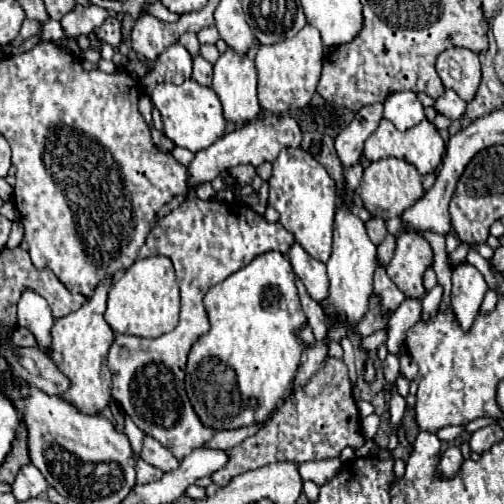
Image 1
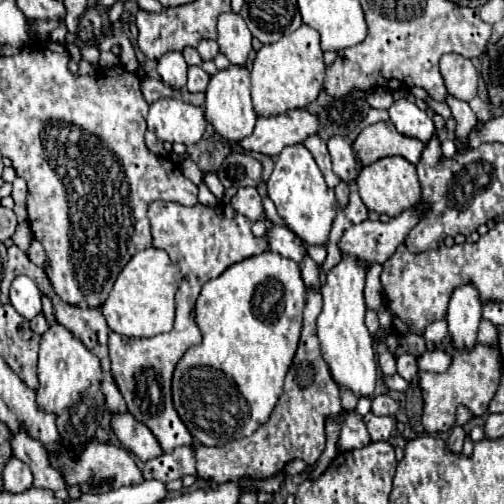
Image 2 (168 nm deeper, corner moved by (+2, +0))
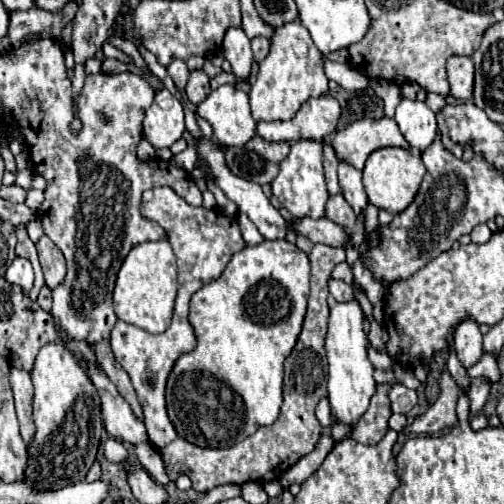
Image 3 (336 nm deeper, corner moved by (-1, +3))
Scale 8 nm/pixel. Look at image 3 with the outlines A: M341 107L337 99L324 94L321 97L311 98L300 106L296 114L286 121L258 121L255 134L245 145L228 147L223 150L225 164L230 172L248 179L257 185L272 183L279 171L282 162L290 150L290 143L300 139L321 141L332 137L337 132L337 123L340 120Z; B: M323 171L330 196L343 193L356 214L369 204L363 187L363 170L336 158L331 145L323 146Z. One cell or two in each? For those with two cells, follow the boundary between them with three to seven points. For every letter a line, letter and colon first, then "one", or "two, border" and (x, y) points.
A: two, border (254, 134), (269, 142), (287, 141), (289, 143)
B: two, border (339, 160), (336, 168), (336, 178), (341, 191)

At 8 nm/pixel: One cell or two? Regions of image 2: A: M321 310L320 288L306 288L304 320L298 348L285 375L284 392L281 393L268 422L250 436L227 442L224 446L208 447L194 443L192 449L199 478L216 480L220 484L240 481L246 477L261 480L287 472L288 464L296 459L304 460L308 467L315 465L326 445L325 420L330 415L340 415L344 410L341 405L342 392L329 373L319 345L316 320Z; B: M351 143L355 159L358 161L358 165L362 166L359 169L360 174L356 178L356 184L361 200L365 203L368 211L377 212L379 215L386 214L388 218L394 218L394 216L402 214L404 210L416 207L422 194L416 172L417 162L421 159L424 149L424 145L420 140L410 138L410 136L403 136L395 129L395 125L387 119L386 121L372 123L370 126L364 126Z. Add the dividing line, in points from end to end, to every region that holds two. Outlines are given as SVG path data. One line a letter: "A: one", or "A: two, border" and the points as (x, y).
A: one
B: two, border (415, 165), (400, 155), (387, 155), (362, 167)

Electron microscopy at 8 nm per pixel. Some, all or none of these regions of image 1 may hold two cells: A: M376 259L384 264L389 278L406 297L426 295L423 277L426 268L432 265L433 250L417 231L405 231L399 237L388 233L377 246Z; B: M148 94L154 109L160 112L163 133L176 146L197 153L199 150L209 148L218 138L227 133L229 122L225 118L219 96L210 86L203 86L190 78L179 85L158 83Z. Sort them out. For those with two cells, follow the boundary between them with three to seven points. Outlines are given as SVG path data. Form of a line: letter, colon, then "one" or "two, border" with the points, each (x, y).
A: two, border (396, 237), (394, 252), (386, 266)
B: one

